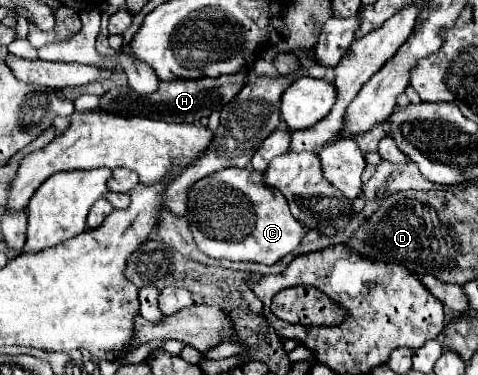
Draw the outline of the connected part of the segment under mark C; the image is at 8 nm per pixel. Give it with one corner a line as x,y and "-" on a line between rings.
222,168
188,190
186,218
196,246
212,256
226,260
246,260
260,264
276,264
282,256
292,252
308,234
288,210
286,198
264,184
262,172
248,168

